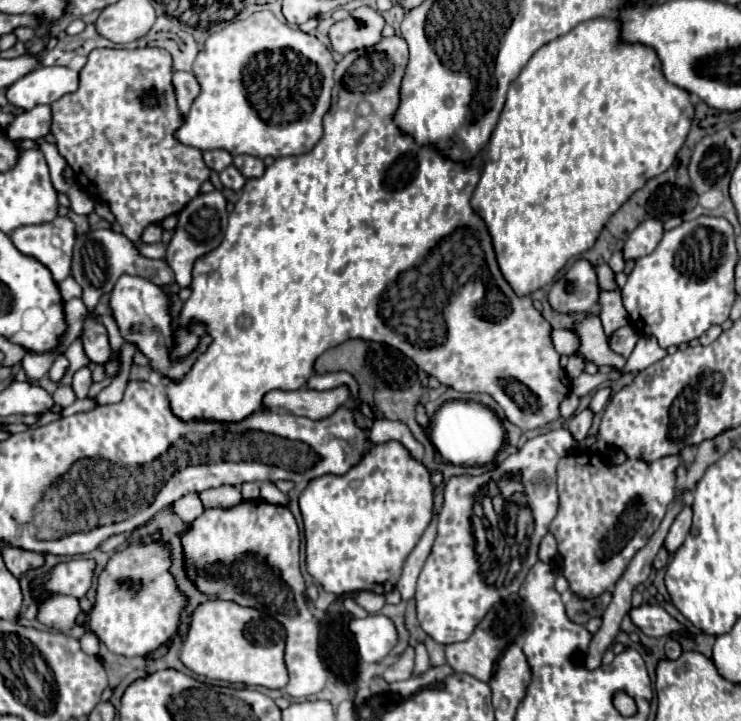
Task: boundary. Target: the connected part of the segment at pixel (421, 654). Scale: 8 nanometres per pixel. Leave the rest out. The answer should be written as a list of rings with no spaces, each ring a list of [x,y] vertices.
[[[423,643],[417,644],[415,647],[415,668],[414,675],[418,675],[428,669],[430,666],[429,656]]]

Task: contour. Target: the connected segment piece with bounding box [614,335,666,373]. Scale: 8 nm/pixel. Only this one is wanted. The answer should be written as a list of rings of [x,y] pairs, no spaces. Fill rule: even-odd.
[[[642,335],[634,351],[628,357],[626,365],[622,369],[614,369],[614,371],[618,371],[618,373],[638,373],[640,369],[646,369],[652,363],[660,361],[664,355],[666,355],[666,351],[658,347],[655,337]]]

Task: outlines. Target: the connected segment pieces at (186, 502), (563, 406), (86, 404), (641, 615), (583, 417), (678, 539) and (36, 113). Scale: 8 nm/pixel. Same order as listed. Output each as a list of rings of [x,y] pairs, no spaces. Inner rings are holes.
[[[188,493],[188,495],[184,495],[184,497],[178,499],[176,503],[172,503],[172,507],[174,507],[176,515],[178,515],[182,521],[186,521],[186,523],[194,521],[194,519],[204,511],[198,493]]]
[[[570,393],[570,395],[560,403],[560,415],[562,415],[564,419],[568,419],[568,417],[572,417],[572,415],[576,413],[576,409],[578,409],[578,397]]]
[[[86,397],[86,399],[76,399],[70,407],[65,407],[60,411],[60,415],[74,415],[74,413],[80,413],[80,411],[90,411],[96,407],[96,401]]]
[[[660,605],[632,607],[628,615],[632,623],[648,637],[664,637],[670,633],[684,631],[684,627],[672,615],[668,615]]]
[[[590,407],[578,411],[578,415],[574,415],[570,421],[568,421],[568,429],[570,433],[574,435],[574,439],[580,443],[586,435],[588,435],[588,429],[592,425],[592,419],[594,419],[594,413],[590,411]]]
[[[684,505],[684,509],[680,511],[680,515],[676,517],[676,521],[672,523],[668,535],[666,535],[666,541],[664,541],[664,547],[674,553],[686,539],[688,531],[692,527],[692,507],[690,505]]]
[[[36,105],[30,111],[22,111],[12,125],[6,129],[6,135],[10,141],[18,139],[40,139],[50,131],[50,107],[48,105]]]

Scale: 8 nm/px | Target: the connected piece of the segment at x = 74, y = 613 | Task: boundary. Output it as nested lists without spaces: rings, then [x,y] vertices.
[[[58,595],[40,605],[38,621],[52,627],[54,631],[68,633],[72,627],[78,625],[80,613],[82,613],[82,609],[80,609],[80,601],[76,597]]]

